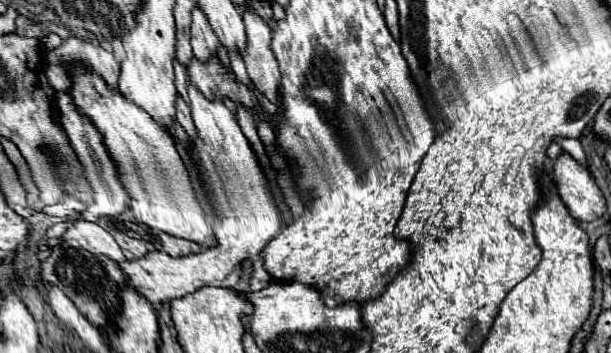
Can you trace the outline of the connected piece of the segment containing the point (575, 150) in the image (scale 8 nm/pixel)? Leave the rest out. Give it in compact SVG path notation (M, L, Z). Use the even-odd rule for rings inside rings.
M555 138L555 142L567 152L571 154L577 162L583 162L583 166L587 166L587 160L585 160L585 152L581 148L581 142L577 138Z

